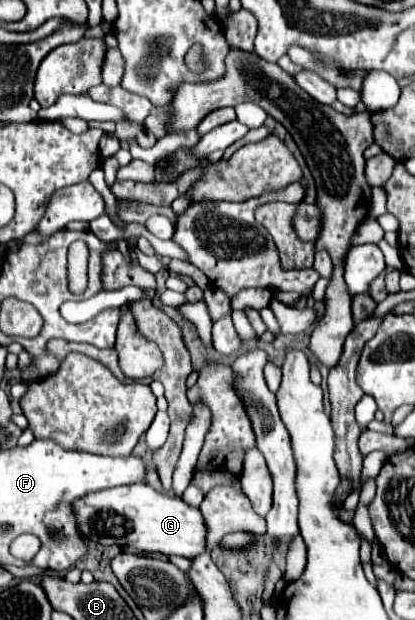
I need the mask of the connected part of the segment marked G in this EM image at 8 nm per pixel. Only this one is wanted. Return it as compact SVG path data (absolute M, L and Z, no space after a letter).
M132 484L132 486L118 486L110 490L100 490L94 494L88 494L80 500L74 502L76 508L76 518L82 534L88 540L112 546L130 546L138 552L160 552L166 556L184 556L184 558L196 558L206 550L206 522L200 512L200 508L194 508L186 504L182 498L176 498L170 492L158 492L148 484Z

